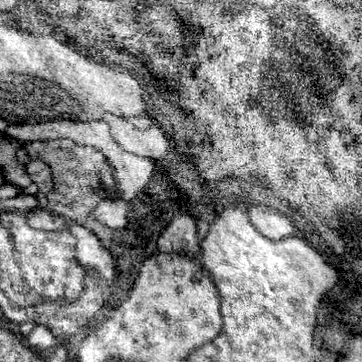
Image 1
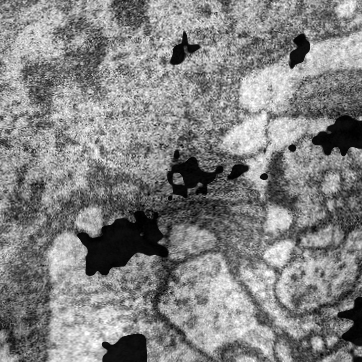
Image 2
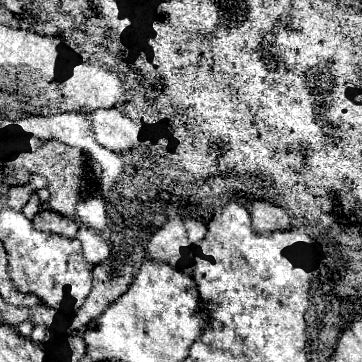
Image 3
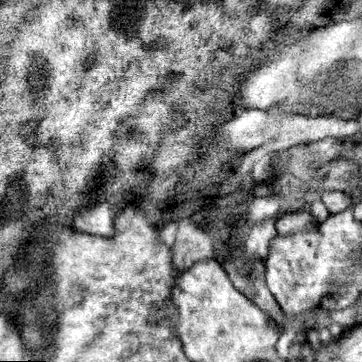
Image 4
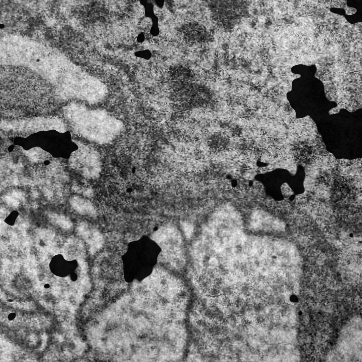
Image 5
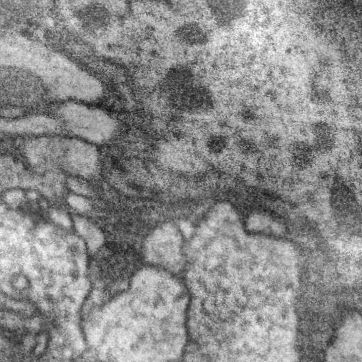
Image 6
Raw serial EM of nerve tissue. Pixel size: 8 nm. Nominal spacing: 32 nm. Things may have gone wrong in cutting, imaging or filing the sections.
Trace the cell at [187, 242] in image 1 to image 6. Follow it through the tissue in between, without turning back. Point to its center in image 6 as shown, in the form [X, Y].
[161, 248]

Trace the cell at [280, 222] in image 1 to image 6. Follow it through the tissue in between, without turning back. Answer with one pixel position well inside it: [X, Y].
[257, 222]

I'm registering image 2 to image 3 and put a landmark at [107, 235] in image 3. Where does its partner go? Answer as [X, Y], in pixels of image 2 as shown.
[267, 236]

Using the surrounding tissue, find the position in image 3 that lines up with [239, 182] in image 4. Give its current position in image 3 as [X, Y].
[115, 184]

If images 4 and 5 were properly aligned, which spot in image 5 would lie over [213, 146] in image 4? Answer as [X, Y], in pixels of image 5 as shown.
[144, 148]

